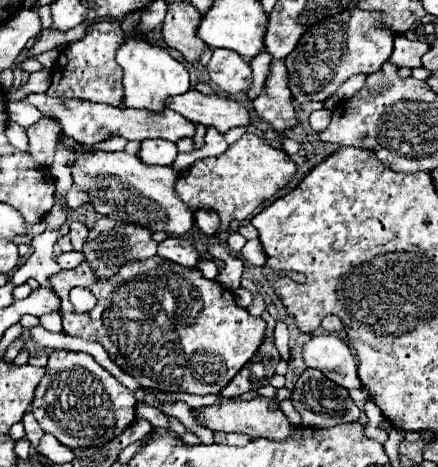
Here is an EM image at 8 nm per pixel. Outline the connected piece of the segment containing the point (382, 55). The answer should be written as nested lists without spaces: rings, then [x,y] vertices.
[[[349,9],[339,15],[327,17],[313,25],[297,43],[297,47],[287,55],[289,69],[289,89],[297,103],[325,101],[335,95],[339,85],[351,75],[363,73],[371,75],[381,69],[381,65],[393,53],[393,33],[381,29],[381,17],[371,11]]]

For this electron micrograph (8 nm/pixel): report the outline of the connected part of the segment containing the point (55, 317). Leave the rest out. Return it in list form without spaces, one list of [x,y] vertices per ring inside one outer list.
[[[53,312],[41,317],[41,326],[45,329],[49,329],[51,332],[61,332],[62,328],[62,318],[59,312]]]

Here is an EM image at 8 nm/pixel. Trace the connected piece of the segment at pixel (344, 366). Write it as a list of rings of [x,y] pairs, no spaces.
[[[313,335],[303,345],[303,361],[307,367],[319,369],[325,377],[345,389],[363,387],[351,349],[339,335]]]

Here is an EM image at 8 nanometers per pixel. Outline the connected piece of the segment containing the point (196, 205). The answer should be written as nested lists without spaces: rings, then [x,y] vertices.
[[[245,133],[223,155],[195,161],[191,171],[177,181],[177,195],[191,209],[211,209],[221,215],[221,231],[227,231],[231,221],[245,221],[261,203],[269,201],[295,177],[295,163],[283,149],[267,145],[261,137]]]

